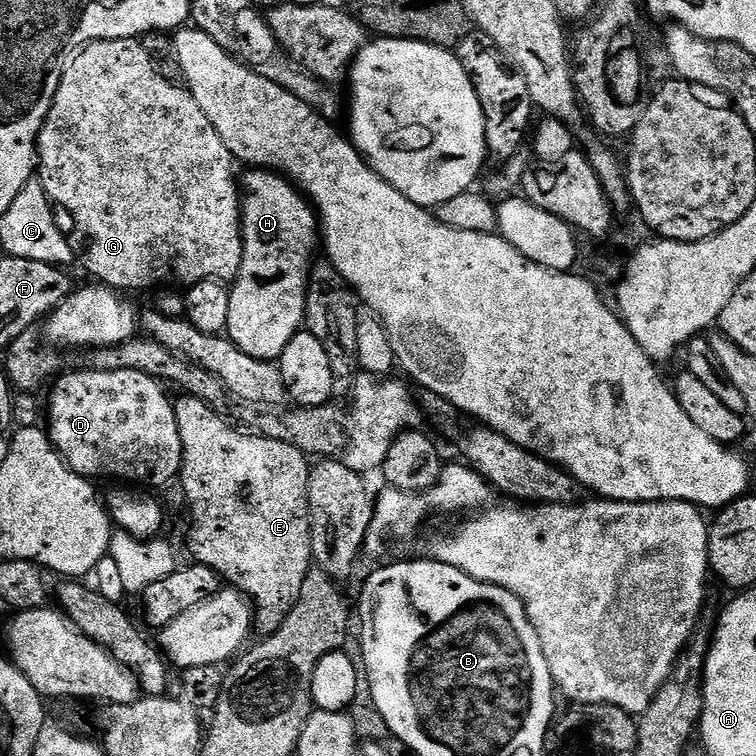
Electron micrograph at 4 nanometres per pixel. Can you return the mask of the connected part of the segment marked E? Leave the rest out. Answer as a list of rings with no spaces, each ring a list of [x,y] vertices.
[[[187,394],[181,395],[175,401],[176,421],[178,430],[182,434],[182,450],[184,451],[184,465],[180,468],[178,484],[184,487],[188,495],[188,504],[192,507],[192,529],[188,532],[188,548],[192,551],[191,559],[197,564],[210,566],[220,575],[221,581],[227,582],[231,587],[241,591],[250,598],[254,609],[254,628],[260,634],[271,634],[280,629],[280,623],[290,614],[290,610],[298,602],[298,594],[302,590],[302,582],[306,582],[306,574],[313,571],[314,561],[312,559],[312,519],[310,518],[310,506],[308,505],[308,474],[310,471],[309,457],[304,455],[292,444],[281,440],[271,440],[269,436],[255,434],[247,436],[236,428],[231,428],[219,415],[217,409],[211,408],[209,404],[203,404]]]

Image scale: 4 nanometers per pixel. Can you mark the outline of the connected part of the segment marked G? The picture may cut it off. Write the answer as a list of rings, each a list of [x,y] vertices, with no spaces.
[[[139,39],[134,40],[105,40],[90,44],[85,48],[81,48],[72,61],[66,66],[66,70],[62,74],[62,82],[58,82],[58,94],[54,94],[52,105],[50,106],[50,114],[46,114],[44,125],[40,131],[40,137],[36,139],[36,159],[38,161],[38,183],[43,186],[44,193],[53,205],[65,208],[72,215],[72,224],[76,229],[70,232],[71,246],[73,253],[78,257],[78,264],[85,268],[90,275],[93,276],[93,281],[99,282],[101,285],[107,286],[113,290],[119,290],[124,294],[132,294],[128,292],[136,292],[139,288],[152,288],[164,286],[167,280],[177,280],[183,286],[191,286],[202,282],[203,280],[223,280],[225,282],[235,281],[236,275],[240,272],[242,266],[242,230],[240,229],[240,202],[242,193],[238,187],[238,172],[236,176],[237,165],[234,163],[234,157],[230,154],[230,150],[226,150],[226,142],[222,142],[222,138],[218,138],[218,130],[214,130],[214,126],[210,122],[210,118],[206,118],[202,106],[198,106],[198,102],[193,98],[187,87],[180,84],[171,84],[166,82],[166,78],[162,78],[162,74],[158,74],[156,63],[150,58],[150,54],[146,54],[143,43]]]

